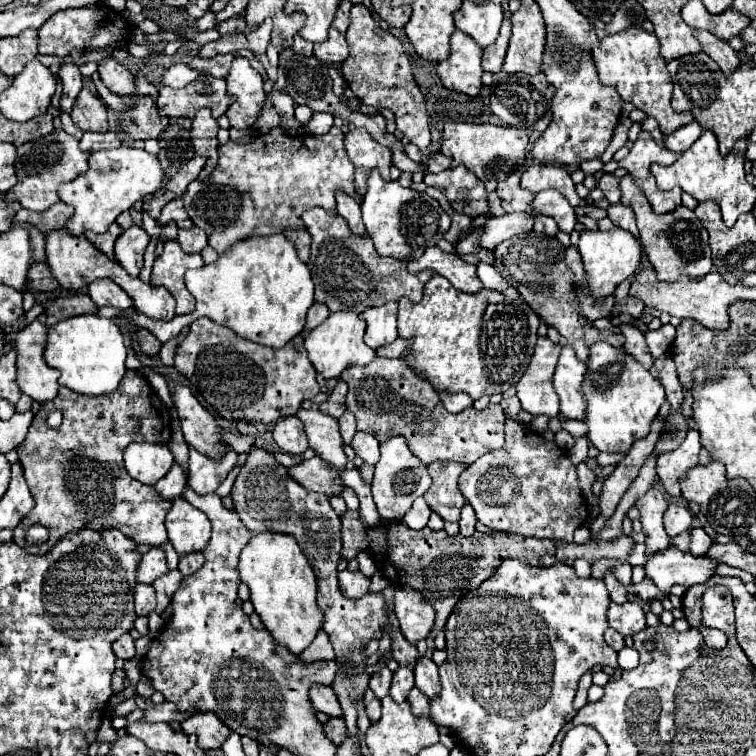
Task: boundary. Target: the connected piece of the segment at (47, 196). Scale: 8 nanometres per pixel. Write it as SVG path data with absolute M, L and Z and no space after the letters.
M54 131L46 137L40 137L38 141L24 143L18 147L18 161L16 161L16 173L18 183L4 195L6 201L18 201L24 209L32 211L46 211L54 203L58 203L58 185L76 179L80 173L88 169L88 155L82 153L78 147L78 141L70 137L64 131Z

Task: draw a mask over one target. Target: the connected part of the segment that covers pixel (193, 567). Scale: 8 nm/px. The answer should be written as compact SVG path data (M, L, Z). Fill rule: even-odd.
M190 553L190 555L184 555L180 557L180 563L178 563L178 569L184 577L196 573L200 569L200 565L204 565L204 555L202 553Z

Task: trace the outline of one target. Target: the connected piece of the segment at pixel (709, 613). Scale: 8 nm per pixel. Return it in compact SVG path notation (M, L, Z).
M714 585L714 587L706 589L702 623L708 627L716 627L728 635L728 645L724 649L724 657L732 657L732 661L740 661L740 665L744 665L744 669L754 669L750 665L748 657L742 653L742 647L736 641L734 603L732 603L732 595L722 585Z

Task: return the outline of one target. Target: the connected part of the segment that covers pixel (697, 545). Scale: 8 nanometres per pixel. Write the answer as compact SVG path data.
M696 527L690 531L690 551L694 555L706 555L710 545L712 545L712 539L706 535L702 527Z

